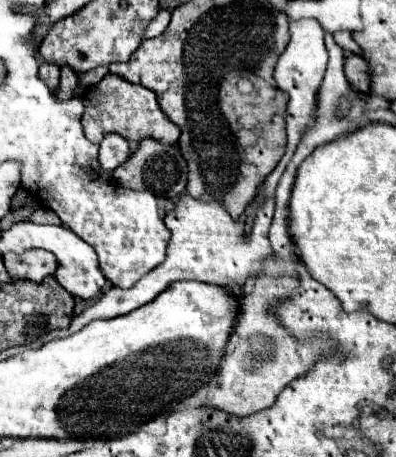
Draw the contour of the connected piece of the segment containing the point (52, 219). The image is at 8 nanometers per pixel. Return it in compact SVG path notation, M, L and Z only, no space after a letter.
M38 209L38 211L34 211L28 217L28 221L32 221L32 223L52 223L52 225L60 225L60 219L50 209Z

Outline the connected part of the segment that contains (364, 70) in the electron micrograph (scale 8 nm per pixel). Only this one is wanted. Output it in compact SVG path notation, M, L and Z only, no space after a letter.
M348 55L346 63L344 63L344 75L350 83L352 89L360 91L360 93L368 93L368 65L360 55Z

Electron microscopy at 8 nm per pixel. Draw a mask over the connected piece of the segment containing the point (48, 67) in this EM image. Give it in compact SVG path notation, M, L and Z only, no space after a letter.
M42 63L38 77L48 85L48 89L52 93L58 91L58 87L60 87L60 67L54 67L52 63Z

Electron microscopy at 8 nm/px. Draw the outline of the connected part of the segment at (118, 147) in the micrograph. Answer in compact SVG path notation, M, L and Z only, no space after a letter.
M106 133L100 141L100 165L114 171L130 157L130 145L122 135Z

